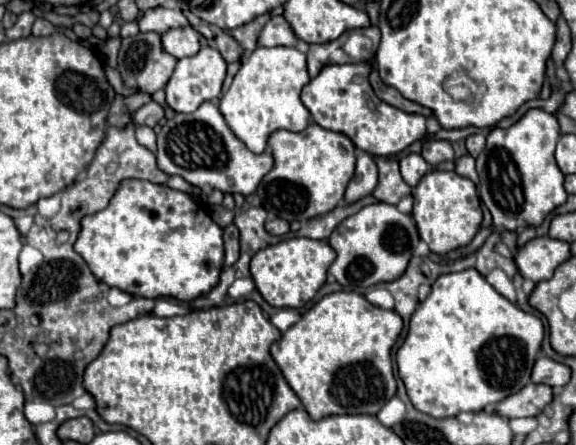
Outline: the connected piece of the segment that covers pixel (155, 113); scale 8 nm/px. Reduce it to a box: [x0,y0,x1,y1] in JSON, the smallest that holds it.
[135,101,165,127]

